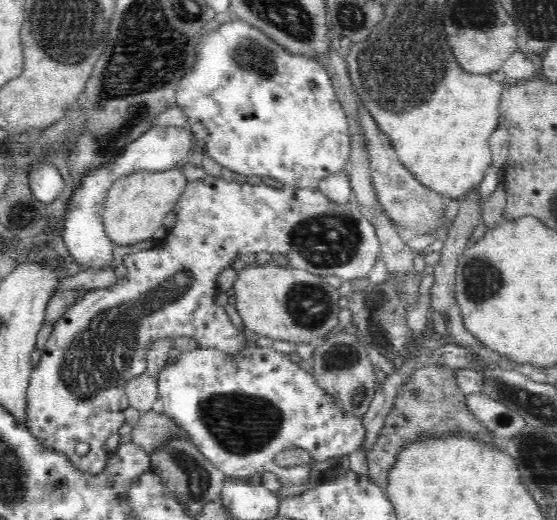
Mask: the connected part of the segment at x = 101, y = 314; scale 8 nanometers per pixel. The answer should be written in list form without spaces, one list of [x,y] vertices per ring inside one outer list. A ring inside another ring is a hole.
[[[207,175],[204,180],[196,180],[189,182],[180,199],[173,208],[176,213],[176,222],[174,226],[168,229],[168,234],[165,239],[156,243],[156,246],[151,249],[142,250],[136,253],[126,254],[122,256],[124,266],[126,266],[126,276],[117,278],[111,287],[103,289],[89,290],[76,300],[76,304],[72,304],[69,310],[66,310],[63,318],[53,324],[53,330],[46,341],[41,359],[37,367],[31,369],[31,377],[27,385],[27,405],[26,418],[29,431],[35,437],[39,437],[48,449],[57,449],[65,453],[69,457],[74,467],[81,470],[87,476],[99,476],[108,470],[108,462],[111,454],[106,453],[106,440],[112,434],[118,431],[118,428],[124,424],[124,410],[130,408],[130,403],[126,396],[126,384],[130,380],[134,380],[137,376],[147,372],[147,356],[150,347],[154,343],[160,342],[161,339],[175,339],[180,336],[186,336],[188,339],[193,339],[203,350],[219,351],[220,354],[227,355],[231,362],[236,362],[238,358],[246,350],[248,350],[249,342],[244,337],[244,333],[237,329],[230,321],[230,318],[225,312],[225,308],[216,304],[216,278],[218,274],[224,270],[224,266],[231,266],[232,260],[240,254],[258,254],[258,252],[278,252],[284,254],[288,259],[288,266],[294,267],[316,276],[338,276],[341,280],[354,280],[354,278],[366,277],[370,270],[374,268],[378,256],[380,256],[381,246],[380,239],[376,236],[377,229],[374,228],[366,217],[360,213],[360,205],[354,201],[337,202],[331,201],[319,188],[306,187],[290,187],[284,185],[282,188],[274,188],[260,184],[260,186],[250,186],[244,181],[228,181],[224,178]],[[78,442],[87,442],[89,444],[89,452],[86,455],[76,455],[76,444]]]

